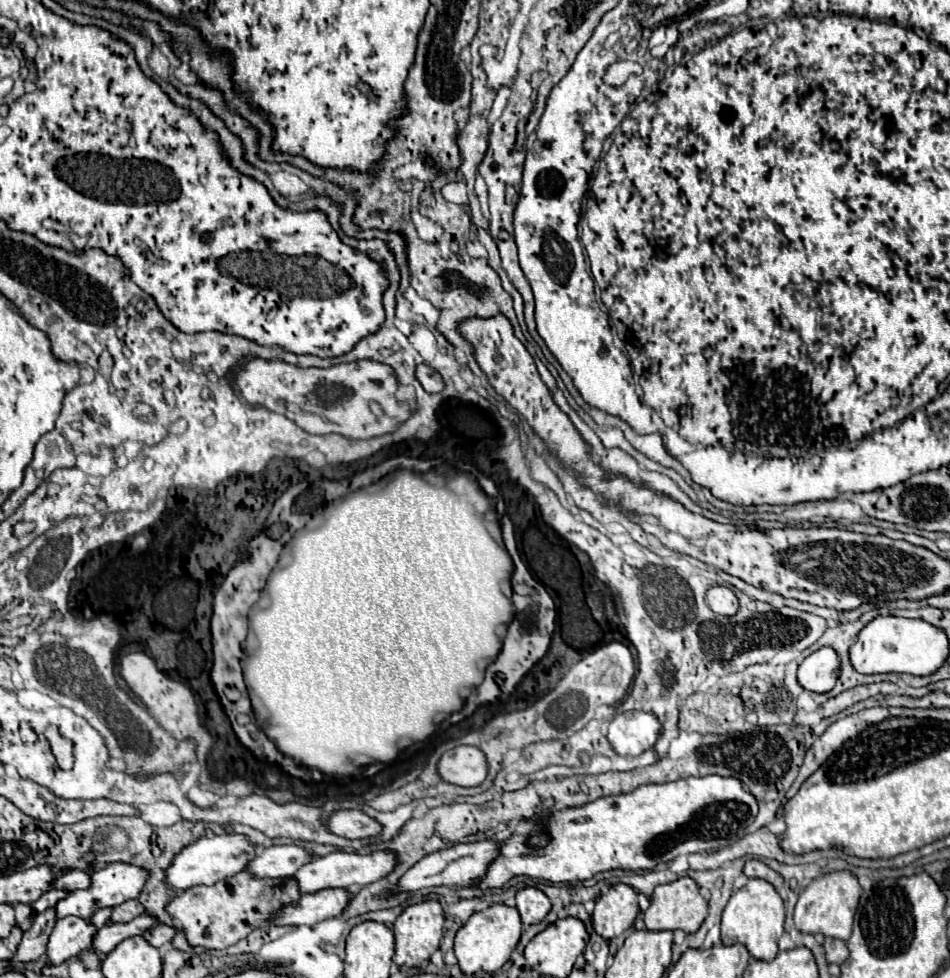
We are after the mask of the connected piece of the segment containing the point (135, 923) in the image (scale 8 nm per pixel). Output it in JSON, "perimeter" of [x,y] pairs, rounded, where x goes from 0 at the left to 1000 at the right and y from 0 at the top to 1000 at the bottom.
{"perimeter":[[[145,937],[139,943],[133,945],[118,945],[118,947],[109,947],[105,949],[99,959],[97,959],[97,971],[99,973],[107,973],[109,978],[116,975],[128,961],[139,959],[139,957],[147,957],[152,951],[164,947],[164,943],[156,943],[156,939]]]}

